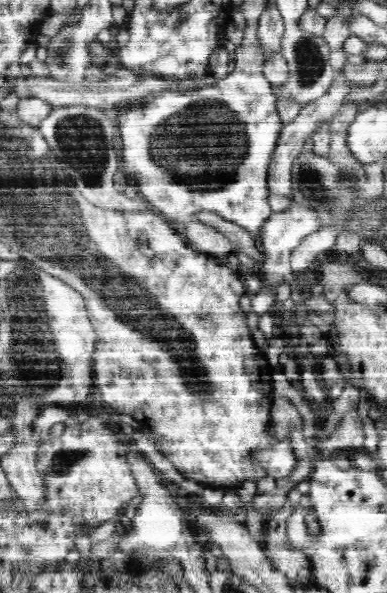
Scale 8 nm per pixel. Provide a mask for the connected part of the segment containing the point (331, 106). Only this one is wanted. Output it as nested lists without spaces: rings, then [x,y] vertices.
[[[342,68],[336,71],[336,78],[332,86],[328,88],[328,92],[314,100],[314,102],[301,105],[298,116],[289,123],[285,123],[280,133],[278,145],[275,148],[274,157],[271,160],[270,169],[268,172],[268,184],[267,187],[270,190],[270,194],[280,195],[284,197],[290,196],[292,186],[294,184],[294,162],[303,151],[303,146],[307,138],[312,137],[312,133],[316,132],[317,128],[320,128],[319,124],[322,121],[328,121],[332,119],[340,110],[343,104],[344,97],[352,90],[352,86],[343,77]]]

